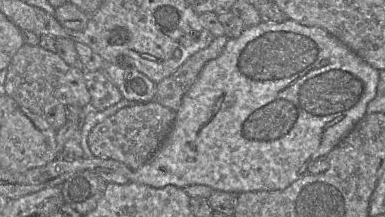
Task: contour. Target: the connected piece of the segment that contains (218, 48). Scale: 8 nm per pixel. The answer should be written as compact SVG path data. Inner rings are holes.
M225 35L214 38L207 48L192 55L173 74L158 82L155 101L176 112L184 95L197 80L203 67L221 54L228 39Z

